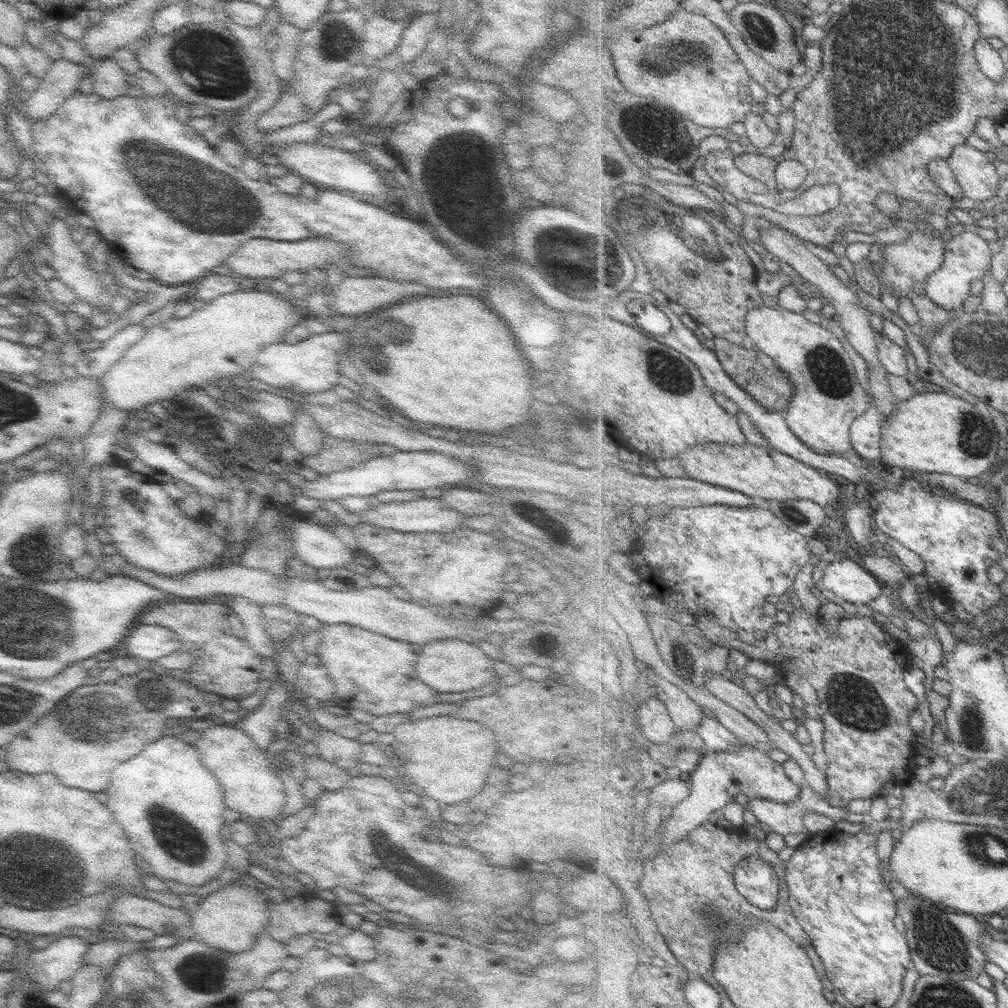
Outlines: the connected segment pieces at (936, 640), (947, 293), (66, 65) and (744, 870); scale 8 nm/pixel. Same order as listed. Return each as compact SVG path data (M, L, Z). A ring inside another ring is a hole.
M935 627L932 628L931 635L918 640L910 640L909 648L914 655L915 666L924 670L928 675L926 690L933 694L938 681L936 669L945 661L944 646Z
M968 228L958 236L953 237L946 244L946 259L944 267L938 273L934 273L928 284L925 284L926 295L930 296L939 307L949 311L958 311L972 296L972 284L978 280L984 280L988 271L994 270L996 254L990 250L989 241L977 234L976 228Z
M64 58L54 61L46 76L40 81L38 87L34 91L25 94L24 101L27 102L27 105L22 108L22 115L32 123L52 116L66 99L69 99L70 96L79 90L80 82L88 76L88 72L91 69L92 67L74 63Z
M759 854L737 866L737 887L758 908L772 910L780 900L780 876L777 868Z

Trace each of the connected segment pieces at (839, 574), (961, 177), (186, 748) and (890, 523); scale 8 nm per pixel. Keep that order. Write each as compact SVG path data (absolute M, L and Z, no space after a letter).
M851 559L826 562L822 588L833 591L856 606L870 604L890 592L872 571Z
M963 144L948 162L969 199L986 203L998 196L1002 177L987 152Z
M165 734L144 748L140 756L134 756L112 772L112 782L106 790L106 804L126 830L135 856L139 854L150 864L152 875L162 880L176 880L187 886L200 886L218 878L230 865L230 847L222 839L226 810L222 788L218 778L202 766L200 754L193 744L188 744L182 737Z
M904 476L896 490L881 487L877 493L875 498L880 506L875 513L877 532L887 534L921 556L930 592L948 604L960 602L970 616L984 614L988 618L996 614L996 608L1004 606L1000 585L992 582L988 574L994 564L1000 564L994 537L1005 540L996 512L956 496L951 500L948 494L938 496L915 477Z

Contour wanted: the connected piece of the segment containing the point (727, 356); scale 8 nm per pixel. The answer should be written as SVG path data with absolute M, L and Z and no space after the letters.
M715 337L716 355L722 361L730 376L738 381L761 405L770 411L785 411L792 402L794 385L792 379L782 370L772 357L761 351L739 347L728 339Z

